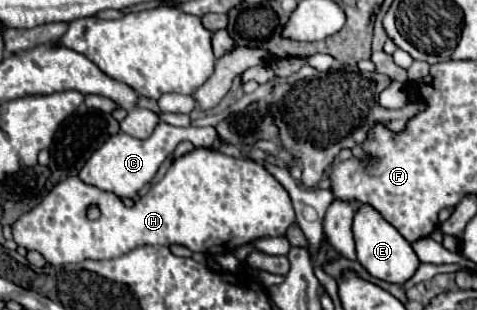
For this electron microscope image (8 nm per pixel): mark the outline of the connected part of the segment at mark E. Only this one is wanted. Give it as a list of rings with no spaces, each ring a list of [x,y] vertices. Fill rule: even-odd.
[[[367,204],[357,208],[355,212],[353,234],[355,234],[355,246],[357,246],[357,260],[373,278],[403,286],[417,272],[421,262],[413,252],[411,244],[389,222],[381,220],[381,214],[373,212],[373,208],[369,208]]]

